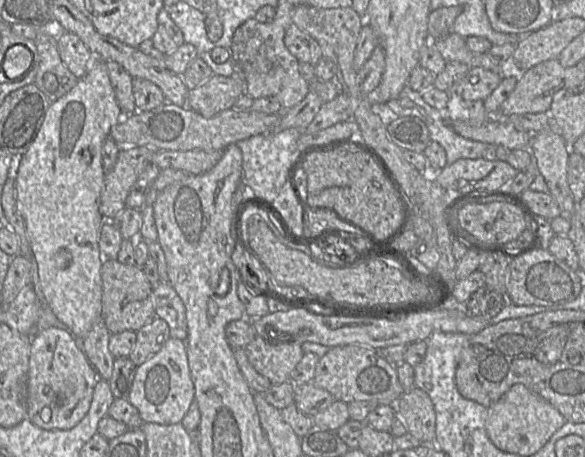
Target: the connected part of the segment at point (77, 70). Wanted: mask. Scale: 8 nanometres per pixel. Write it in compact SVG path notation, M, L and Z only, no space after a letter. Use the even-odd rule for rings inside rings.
M67 31L58 38L57 48L65 66L78 79L87 73L92 61L97 58L78 36Z

